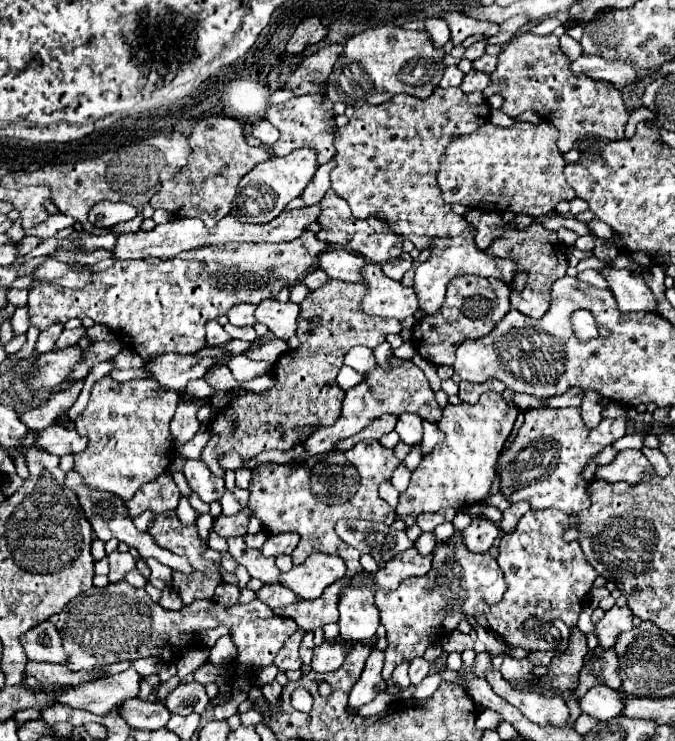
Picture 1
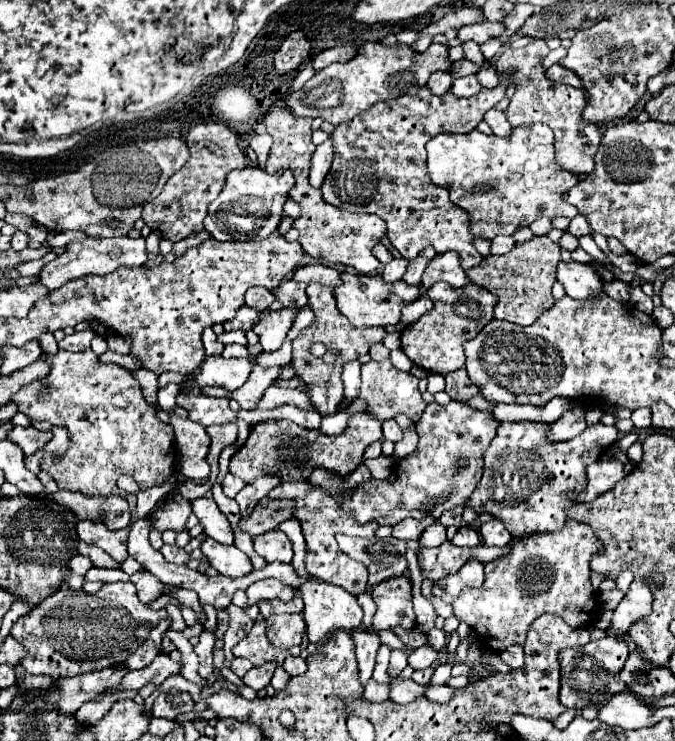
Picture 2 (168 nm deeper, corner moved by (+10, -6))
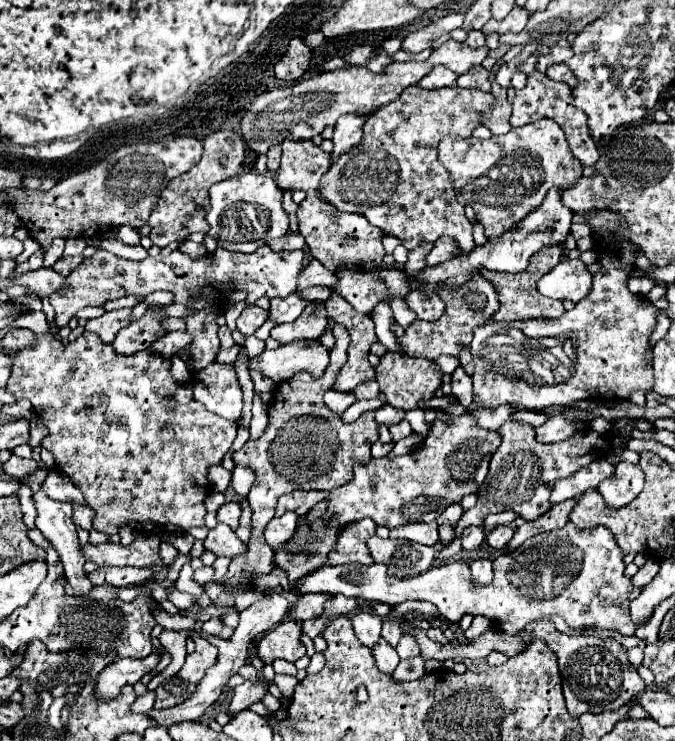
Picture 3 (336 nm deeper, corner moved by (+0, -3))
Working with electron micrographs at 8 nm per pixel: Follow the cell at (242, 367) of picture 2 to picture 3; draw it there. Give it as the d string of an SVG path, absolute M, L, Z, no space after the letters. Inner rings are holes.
M298 340L296 344L280 346L276 350L264 350L256 358L248 358L248 368L262 372L262 376L272 378L280 384L280 380L288 380L300 370L308 370L312 376L322 376L328 366L328 348L320 342Z

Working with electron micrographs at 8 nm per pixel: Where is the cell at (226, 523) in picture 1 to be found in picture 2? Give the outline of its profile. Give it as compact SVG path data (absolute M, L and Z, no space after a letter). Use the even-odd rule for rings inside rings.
M262 499L254 513L250 517L240 517L240 527L254 535L266 533L270 529L276 529L282 521L290 519L294 513L294 503L290 503L290 499Z

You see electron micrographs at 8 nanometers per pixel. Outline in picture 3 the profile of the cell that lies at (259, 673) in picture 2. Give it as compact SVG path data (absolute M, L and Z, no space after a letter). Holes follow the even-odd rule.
M246 680L244 684L236 686L234 688L234 696L232 696L232 702L230 702L230 712L236 714L236 712L242 712L246 710L250 704L254 702L260 702L262 696L268 692L268 686L272 682L264 682L264 680Z

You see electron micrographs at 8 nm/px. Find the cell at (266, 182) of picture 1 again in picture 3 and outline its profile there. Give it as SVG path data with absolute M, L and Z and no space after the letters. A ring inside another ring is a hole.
M246 172L214 184L210 188L210 212L206 214L210 236L218 246L244 254L254 252L272 238L282 238L288 232L288 212L282 208L282 194L284 190L270 174Z

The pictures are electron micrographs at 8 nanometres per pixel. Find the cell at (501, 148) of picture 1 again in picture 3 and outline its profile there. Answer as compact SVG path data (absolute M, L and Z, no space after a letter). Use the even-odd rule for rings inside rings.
M550 118L488 140L444 136L438 146L438 160L454 178L456 198L474 208L488 240L516 228L520 220L540 208L550 188L566 190L582 178L582 164L568 148L564 130Z

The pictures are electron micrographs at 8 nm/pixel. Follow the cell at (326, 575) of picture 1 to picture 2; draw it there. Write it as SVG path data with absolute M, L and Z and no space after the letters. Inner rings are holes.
M264 579L246 589L248 595L248 605L256 605L260 601L270 601L270 599L282 599L290 601L294 597L294 591L286 585L282 585L278 579Z

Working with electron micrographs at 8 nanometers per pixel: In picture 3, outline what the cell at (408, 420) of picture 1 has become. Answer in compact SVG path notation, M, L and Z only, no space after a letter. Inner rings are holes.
M402 420L400 424L392 424L390 426L390 434L392 434L392 440L398 442L398 440L402 440L402 438L412 434L412 426L408 424L408 420Z

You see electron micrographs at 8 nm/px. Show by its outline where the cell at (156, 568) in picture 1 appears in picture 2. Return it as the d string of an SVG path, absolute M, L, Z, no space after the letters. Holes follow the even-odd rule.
M173 588L167 595L175 597L181 604L191 608L195 612L197 619L200 618L199 613L202 607L198 595L194 591L184 588Z

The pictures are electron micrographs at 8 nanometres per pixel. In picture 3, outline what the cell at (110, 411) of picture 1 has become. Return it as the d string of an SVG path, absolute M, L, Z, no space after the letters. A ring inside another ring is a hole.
M86 332L80 338L76 338L74 342L70 342L68 346L62 346L60 340L56 340L54 336L40 334L30 348L26 348L22 352L10 352L10 356L14 360L14 366L12 366L12 376L8 380L6 390L10 390L16 398L28 398L32 402L36 414L48 426L50 434L42 440L42 446L52 452L54 460L56 460L56 470L62 472L64 476L68 476L76 488L80 488L80 492L86 496L86 502L96 512L94 526L92 526L94 530L104 532L104 534L116 534L120 526L132 526L140 534L172 534L172 532L186 532L192 526L204 526L204 514L206 514L204 498L208 494L208 490L204 490L208 486L206 468L222 462L224 454L230 450L230 446L236 438L238 424L208 412L202 404L198 404L194 400L188 406L180 406L178 402L166 402L176 392L176 382L170 376L170 360L164 360L162 356L158 356L156 352L150 352L150 350L136 352L132 356L120 356L118 352L114 352L114 348L110 344L102 344L96 334L86 334Z

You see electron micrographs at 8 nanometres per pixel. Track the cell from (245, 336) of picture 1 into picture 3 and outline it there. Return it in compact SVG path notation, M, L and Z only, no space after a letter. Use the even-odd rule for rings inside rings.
M244 336L244 348L246 348L248 356L254 358L254 356L258 356L264 350L264 342L258 340L256 336Z

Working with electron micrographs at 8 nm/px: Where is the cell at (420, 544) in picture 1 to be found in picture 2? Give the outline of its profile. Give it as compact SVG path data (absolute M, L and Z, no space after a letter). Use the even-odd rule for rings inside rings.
M434 521L420 537L420 545L422 547L434 547L434 545L442 545L446 541L446 527L440 521Z

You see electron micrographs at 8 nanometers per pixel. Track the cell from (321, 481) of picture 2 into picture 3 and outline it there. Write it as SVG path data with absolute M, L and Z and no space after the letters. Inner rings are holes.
M360 520L352 522L348 526L342 526L336 536L334 550L328 554L328 564L348 564L348 562L358 562L358 564L374 564L366 540L368 536L376 534L376 524L372 520ZM346 558L346 560L338 560Z

